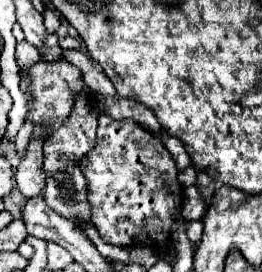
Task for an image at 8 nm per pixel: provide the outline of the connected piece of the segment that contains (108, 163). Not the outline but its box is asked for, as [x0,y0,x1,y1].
[80,115,182,251]

